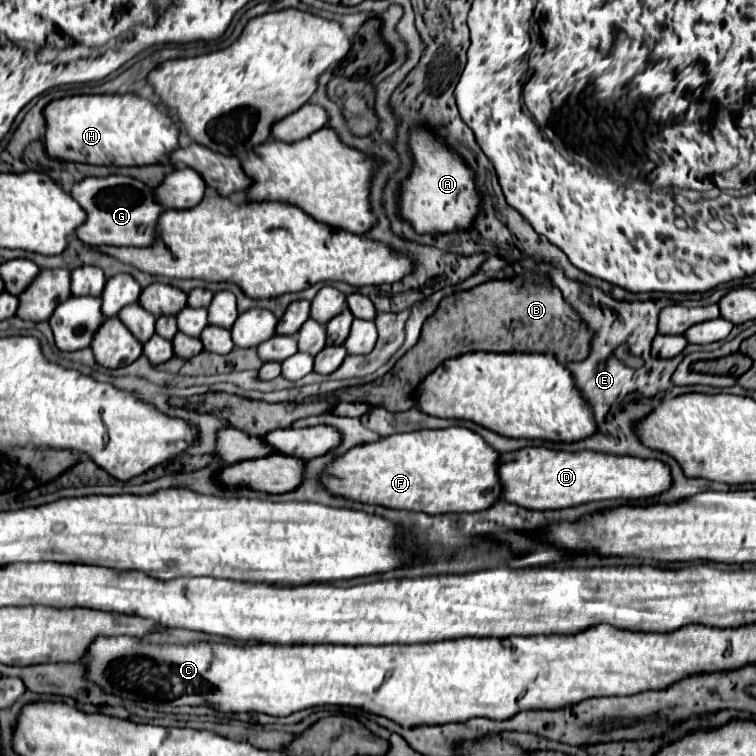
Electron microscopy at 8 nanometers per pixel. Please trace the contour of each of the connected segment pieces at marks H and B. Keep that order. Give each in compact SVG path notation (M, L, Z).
M133 93L125 95L75 95L51 101L43 109L45 117L45 151L51 159L137 167L153 165L167 159L177 149L179 129L167 113L163 113L149 99Z
M531 277L527 285L515 281L487 281L469 291L459 291L445 297L437 311L425 321L421 337L393 367L391 375L383 375L373 383L361 385L353 401L371 407L385 407L391 413L413 407L413 389L435 371L445 359L459 357L469 351L493 353L549 353L559 363L583 361L589 355L593 333L565 303L561 291L549 283L537 285Z

